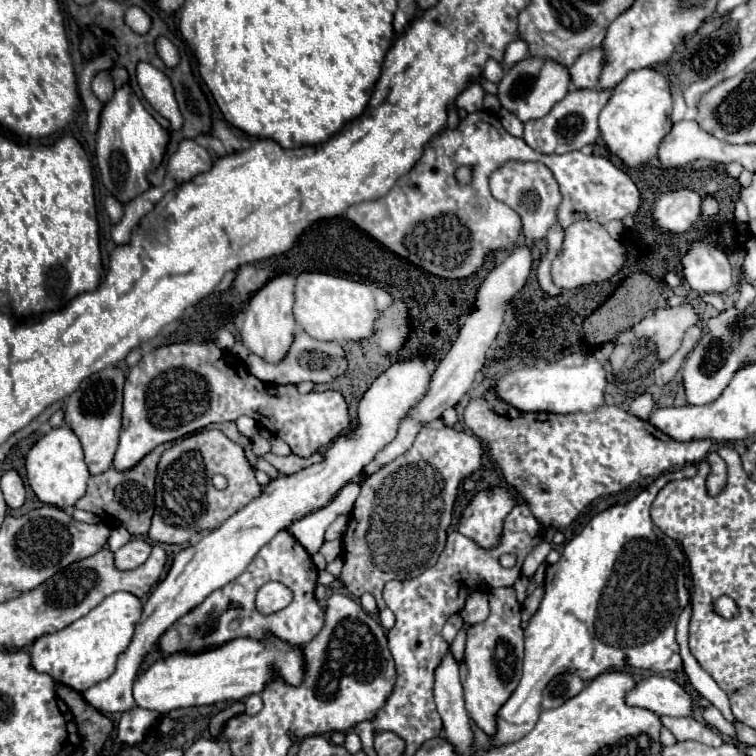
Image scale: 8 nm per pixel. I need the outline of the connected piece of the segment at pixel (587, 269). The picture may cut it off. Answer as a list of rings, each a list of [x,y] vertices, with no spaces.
[[[576,221],[564,231],[562,251],[552,261],[554,283],[562,289],[574,289],[586,283],[610,279],[622,267],[622,243],[612,239],[604,225],[596,221]]]

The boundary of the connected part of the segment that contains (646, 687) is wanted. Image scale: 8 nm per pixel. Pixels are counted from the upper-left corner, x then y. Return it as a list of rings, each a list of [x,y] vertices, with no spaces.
[[[648,677],[642,679],[626,697],[632,707],[644,707],[658,715],[690,717],[694,711],[694,697],[680,683],[670,677]]]

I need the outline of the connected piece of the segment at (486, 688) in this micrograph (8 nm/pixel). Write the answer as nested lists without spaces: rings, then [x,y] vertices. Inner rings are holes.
[[[512,587],[490,591],[490,617],[468,629],[466,655],[460,663],[460,681],[464,687],[466,711],[470,719],[486,735],[498,731],[496,713],[510,699],[518,681],[522,679],[524,659],[524,631],[520,629],[520,605]]]

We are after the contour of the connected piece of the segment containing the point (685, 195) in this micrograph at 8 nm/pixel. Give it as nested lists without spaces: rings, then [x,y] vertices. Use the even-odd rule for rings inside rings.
[[[680,189],[674,193],[664,193],[656,199],[652,217],[662,231],[682,233],[688,231],[700,215],[700,195],[696,191]]]

